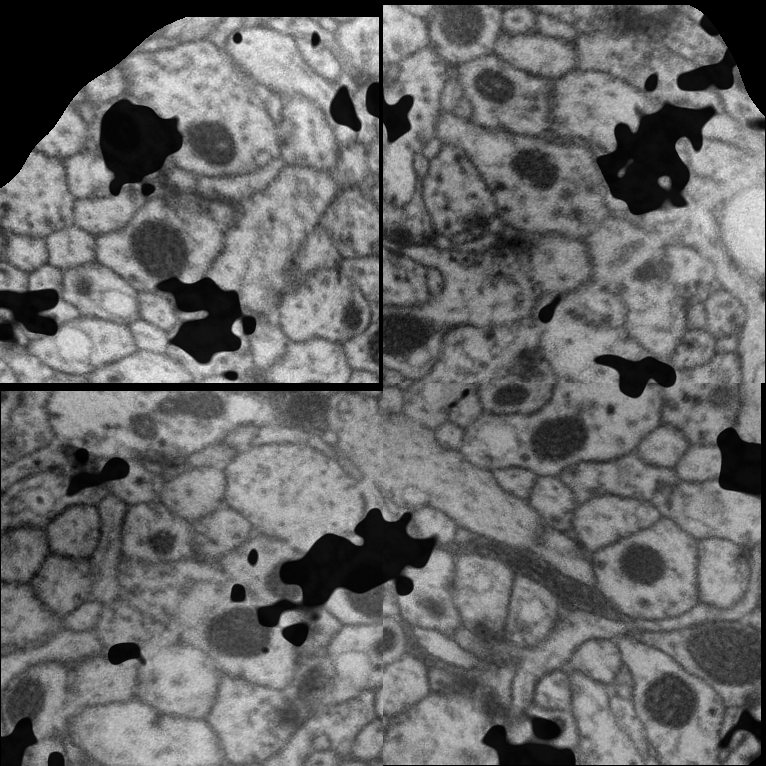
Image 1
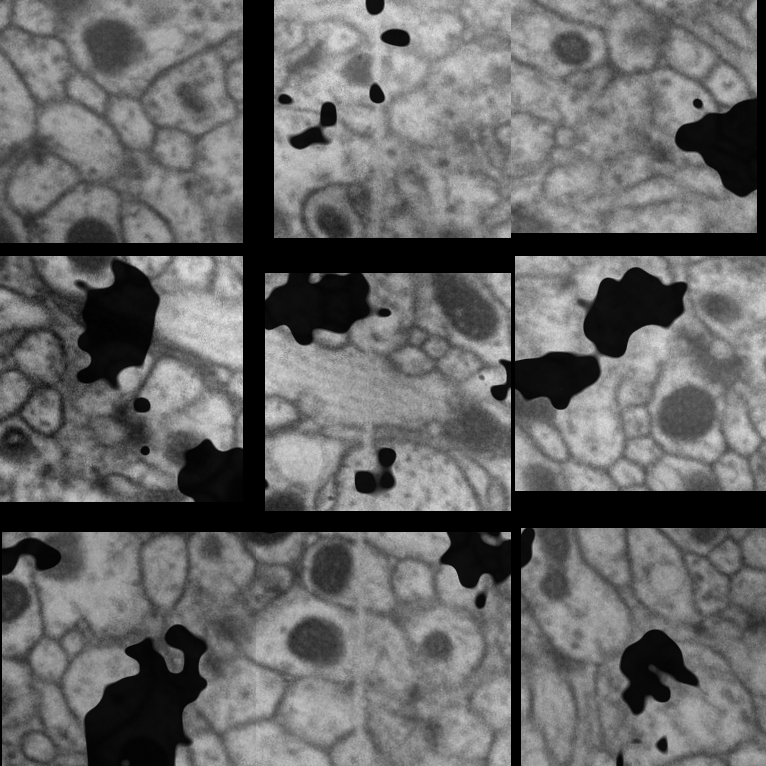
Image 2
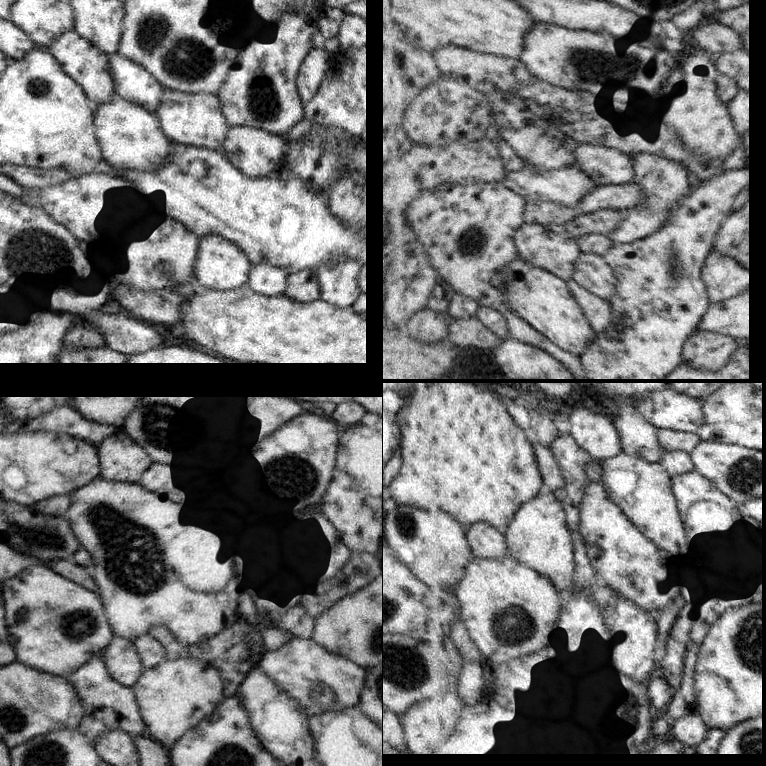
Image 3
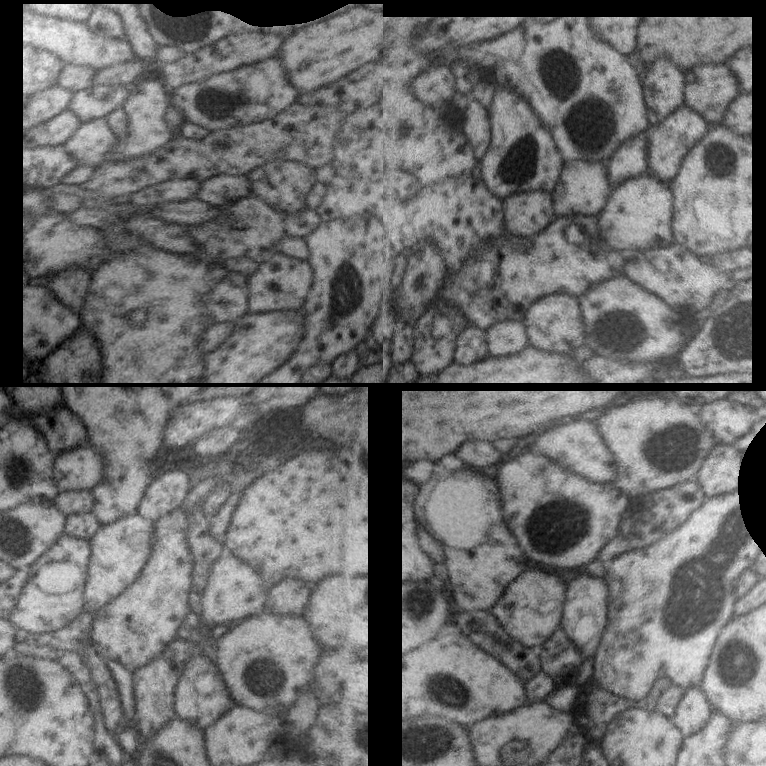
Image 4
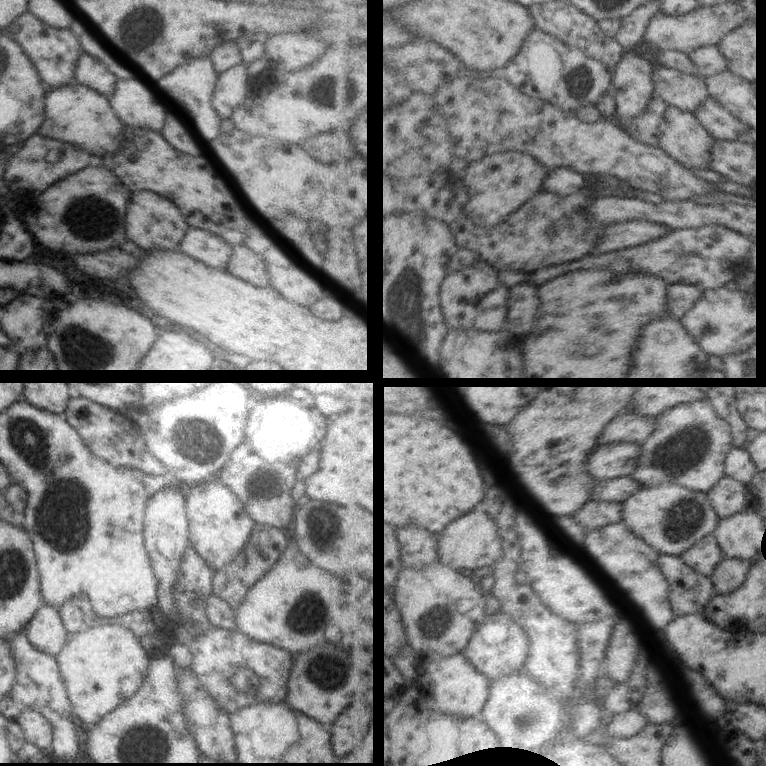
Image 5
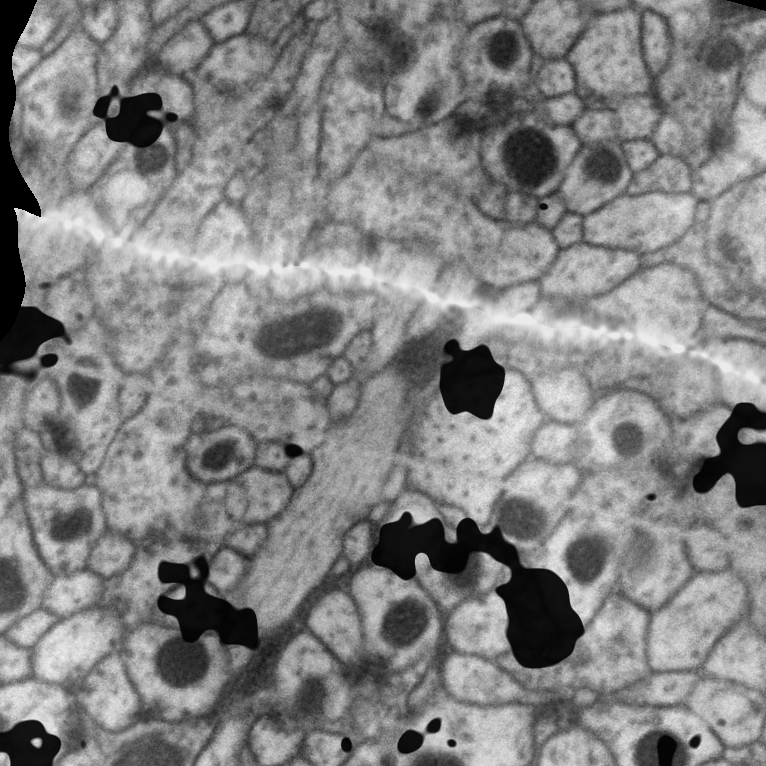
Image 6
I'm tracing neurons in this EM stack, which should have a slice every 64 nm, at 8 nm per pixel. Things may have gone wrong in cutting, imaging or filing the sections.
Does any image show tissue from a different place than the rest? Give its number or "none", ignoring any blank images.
none

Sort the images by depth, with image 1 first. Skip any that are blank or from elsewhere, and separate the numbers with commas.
1, 2, 6, 5, 4, 3

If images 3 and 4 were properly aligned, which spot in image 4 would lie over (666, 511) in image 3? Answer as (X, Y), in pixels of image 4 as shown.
(99, 571)

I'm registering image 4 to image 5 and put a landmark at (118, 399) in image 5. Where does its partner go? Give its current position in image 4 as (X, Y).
(648, 482)

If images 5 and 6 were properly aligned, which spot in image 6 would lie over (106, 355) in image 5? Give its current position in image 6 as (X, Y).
(321, 682)

